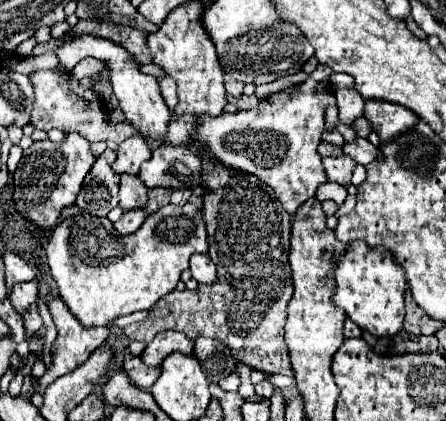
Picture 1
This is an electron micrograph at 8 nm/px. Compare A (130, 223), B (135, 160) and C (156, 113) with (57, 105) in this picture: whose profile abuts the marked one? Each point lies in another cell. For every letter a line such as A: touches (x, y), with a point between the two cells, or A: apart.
A: apart
B: touches (125, 140)
C: touches (131, 124)

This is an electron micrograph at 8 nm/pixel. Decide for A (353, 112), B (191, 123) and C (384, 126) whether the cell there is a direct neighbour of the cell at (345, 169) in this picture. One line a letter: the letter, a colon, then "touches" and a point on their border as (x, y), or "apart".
A: apart
B: touches (323, 169)
C: apart

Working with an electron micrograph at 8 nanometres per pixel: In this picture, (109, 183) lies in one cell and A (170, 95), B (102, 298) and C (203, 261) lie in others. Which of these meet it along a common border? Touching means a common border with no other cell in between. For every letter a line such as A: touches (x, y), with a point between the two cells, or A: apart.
A: apart
B: touches (93, 214)
C: apart

